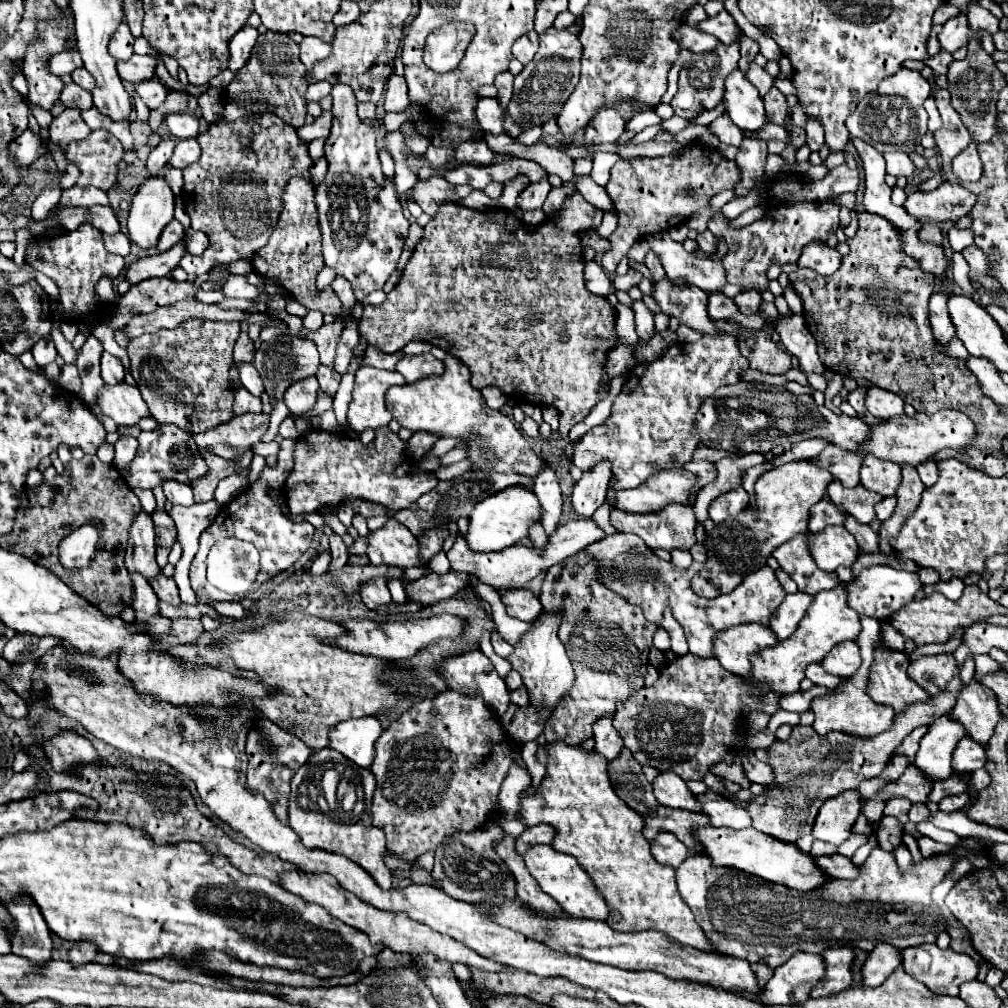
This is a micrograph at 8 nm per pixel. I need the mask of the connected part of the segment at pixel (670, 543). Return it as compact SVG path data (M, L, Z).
M671 504L663 508L661 512L651 514L631 514L631 512L617 512L611 510L611 524L617 528L617 532L631 532L637 534L651 550L663 548L663 550L689 550L695 544L695 526L697 518L693 512L693 506L681 506Z

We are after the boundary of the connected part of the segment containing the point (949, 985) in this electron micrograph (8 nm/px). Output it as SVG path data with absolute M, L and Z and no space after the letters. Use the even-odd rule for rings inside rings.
M921 944L921 946L911 946L911 948L903 950L903 966L907 968L907 974L915 976L915 980L923 982L929 990L947 994L947 996L957 996L959 986L963 982L975 980L977 972L979 972L979 964L973 958L969 958L967 954L959 954L951 948L941 950L937 944Z

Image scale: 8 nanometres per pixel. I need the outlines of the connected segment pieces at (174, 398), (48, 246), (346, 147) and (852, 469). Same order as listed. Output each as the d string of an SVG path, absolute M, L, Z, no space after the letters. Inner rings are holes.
M187 320L175 330L131 338L127 348L131 372L159 424L175 424L185 432L199 434L233 418L229 366L239 332L237 322Z
M89 224L79 226L75 232L49 236L49 240L47 240L47 236L37 238L33 244L27 246L25 262L29 262L35 270L47 274L49 278L53 278L57 282L57 286L61 290L59 300L63 304L63 310L67 312L67 320L71 320L71 322L85 322L85 314L95 308L95 304L97 304L95 292L93 292L95 282L103 274L117 276L125 268L123 256L109 254L103 246L101 232Z
M335 84L331 96L333 96L333 110L331 110L333 126L325 142L325 158L329 162L329 172L323 178L323 182L315 188L315 206L317 206L321 236L323 236L323 260L327 266L335 268L337 276L343 276L345 280L351 282L355 298L363 302L371 292L381 290L389 280L389 276L397 270L397 260L403 252L409 232L409 220L403 216L393 180L387 180L381 170L375 132L369 124L365 124L357 116L357 100L351 88L347 88L347 84Z
M831 444L829 450L825 448L819 456L811 458L817 466L829 470L845 488L855 488L859 484L859 464L861 456L855 452L843 452L843 448Z

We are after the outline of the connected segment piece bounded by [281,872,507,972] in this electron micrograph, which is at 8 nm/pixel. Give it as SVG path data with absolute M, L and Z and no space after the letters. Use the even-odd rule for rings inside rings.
M285 872L281 876L281 886L297 896L301 896L305 902L313 902L323 906L333 918L343 920L345 924L351 924L359 930L363 930L373 944L383 944L389 946L395 952L405 952L409 956L415 954L433 954L441 960L447 960L451 964L465 964L467 968L483 968L487 972L501 972L507 966L487 960L483 956L479 956L477 952L471 952L471 948L451 940L449 936L437 934L433 928L427 928L425 924L419 924L407 916L399 916L399 914L391 914L391 912L379 912L377 908L371 908L367 904L363 904L363 900L359 900L353 892L347 892L345 888L341 888L341 884L327 876L327 874L301 874L301 872Z

